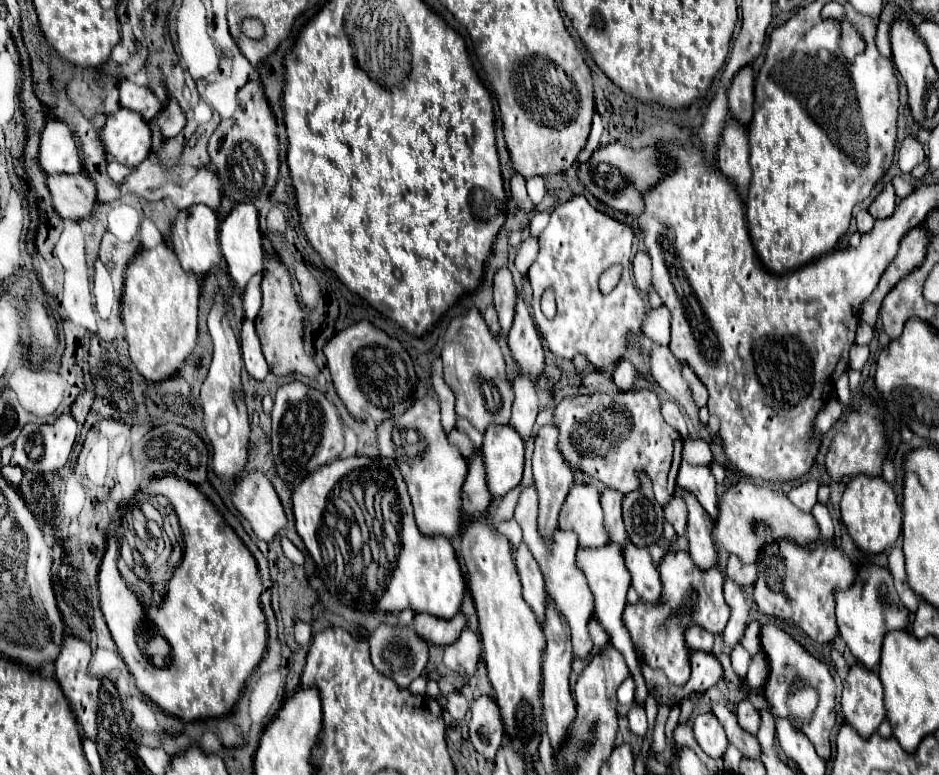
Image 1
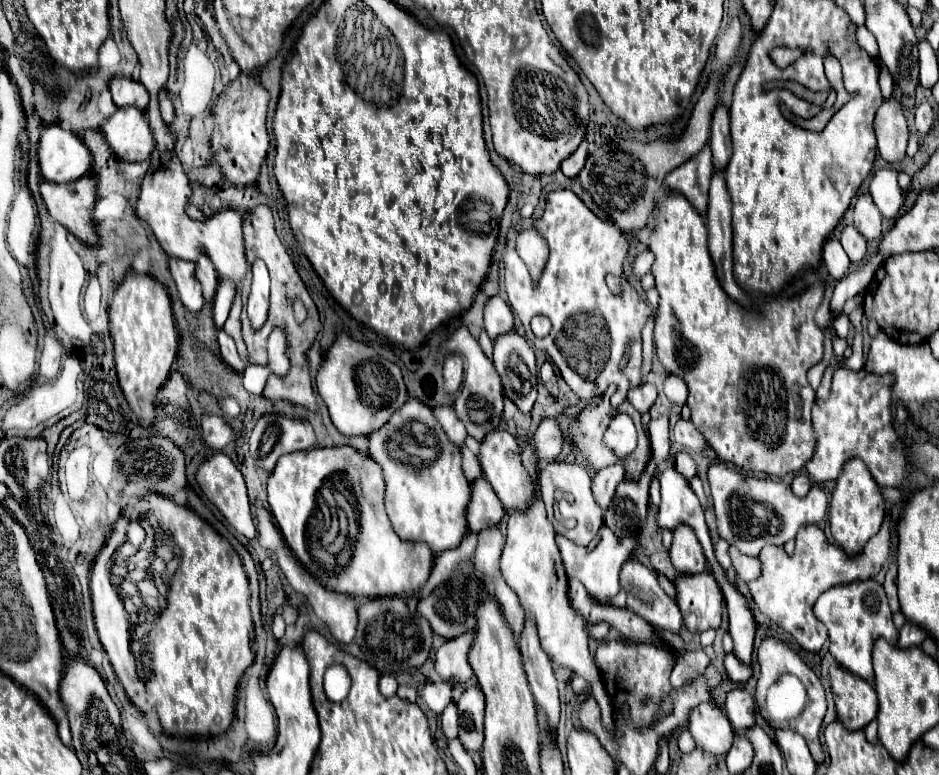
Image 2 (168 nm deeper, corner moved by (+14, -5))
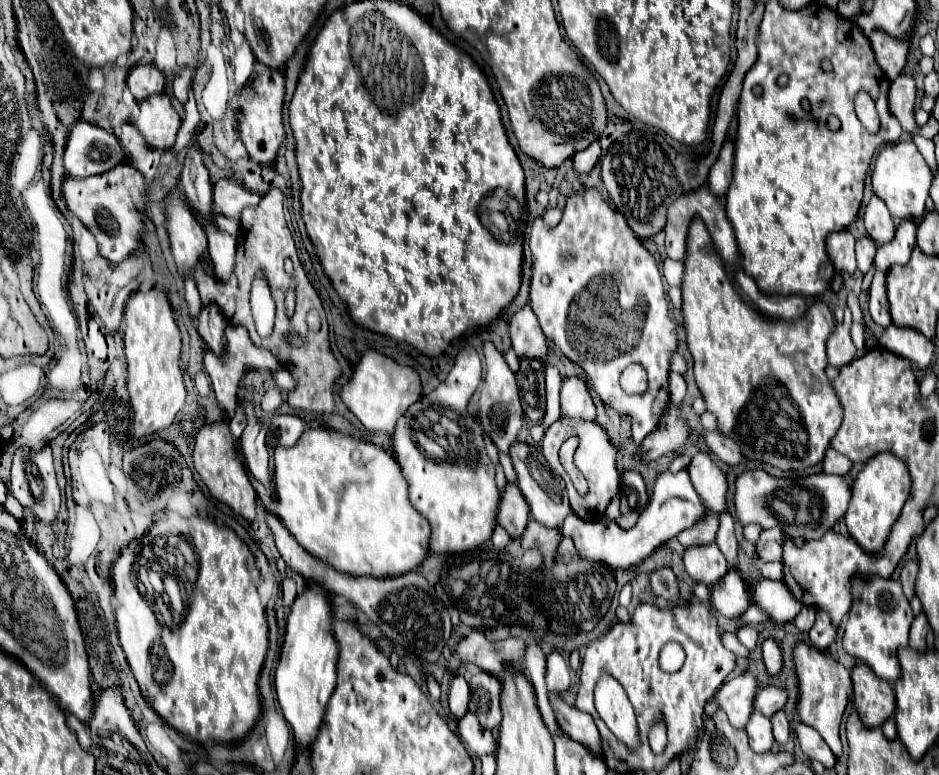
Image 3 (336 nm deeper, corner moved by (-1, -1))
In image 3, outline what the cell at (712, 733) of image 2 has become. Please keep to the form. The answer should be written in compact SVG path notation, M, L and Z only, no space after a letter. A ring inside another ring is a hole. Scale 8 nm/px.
M748 670L742 672L740 676L732 678L718 690L716 700L718 700L720 708L726 710L734 728L744 728L748 724L748 716L754 710L756 692L758 692L756 676Z

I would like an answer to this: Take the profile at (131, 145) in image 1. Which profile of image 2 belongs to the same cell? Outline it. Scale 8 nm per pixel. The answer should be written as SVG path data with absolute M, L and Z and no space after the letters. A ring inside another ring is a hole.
M133 106L119 108L101 126L101 132L113 156L123 162L147 160L155 148L155 140L145 114Z

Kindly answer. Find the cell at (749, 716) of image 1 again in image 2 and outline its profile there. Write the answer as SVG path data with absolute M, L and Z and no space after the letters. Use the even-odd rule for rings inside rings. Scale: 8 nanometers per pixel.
M735 688L727 694L725 714L733 726L733 730L747 730L755 724L755 700L749 692Z

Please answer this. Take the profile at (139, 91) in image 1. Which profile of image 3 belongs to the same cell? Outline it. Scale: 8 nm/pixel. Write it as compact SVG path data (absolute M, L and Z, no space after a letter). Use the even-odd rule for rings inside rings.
M138 64L128 74L128 88L132 90L138 102L146 100L156 92L162 92L164 86L166 86L164 74L152 64Z

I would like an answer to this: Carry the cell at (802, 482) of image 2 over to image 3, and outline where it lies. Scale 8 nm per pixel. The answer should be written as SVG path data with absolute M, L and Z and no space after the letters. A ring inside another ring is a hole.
M828 448L826 456L824 456L824 472L826 474L842 474L846 476L850 470L852 470L852 460L844 454L840 454L838 450L832 450Z

